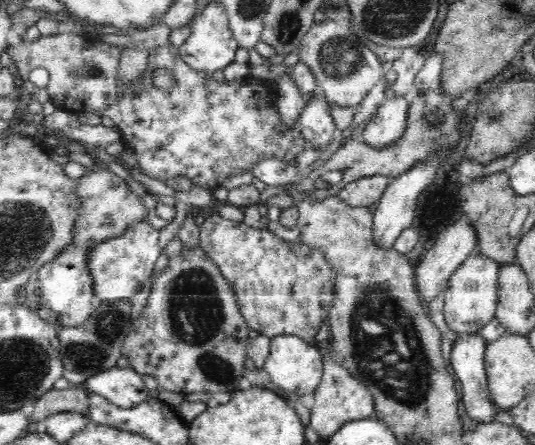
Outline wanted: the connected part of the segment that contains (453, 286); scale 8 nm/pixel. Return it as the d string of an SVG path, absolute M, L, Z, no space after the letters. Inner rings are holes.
M474 253L469 255L461 263L461 267L458 267L449 277L446 290L443 293L443 311L447 325L457 335L463 333L477 334L485 327L485 324L496 317L499 267L500 265L496 261L479 253Z

